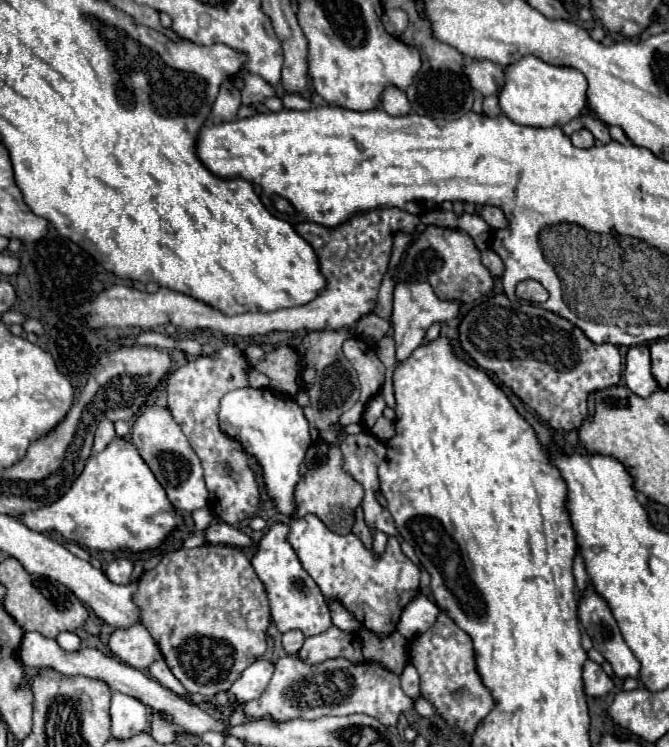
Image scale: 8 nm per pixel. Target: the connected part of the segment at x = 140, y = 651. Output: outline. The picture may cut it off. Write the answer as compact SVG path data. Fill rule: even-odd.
M144 625L114 631L110 635L108 647L112 655L116 655L122 663L140 671L148 671L154 661L162 659L156 641L152 639L152 635L146 631Z

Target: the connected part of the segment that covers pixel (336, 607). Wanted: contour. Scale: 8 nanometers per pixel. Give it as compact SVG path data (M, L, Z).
M332 603L330 605L330 613L332 613L332 623L338 629L344 629L348 633L354 633L356 629L360 629L360 623L340 603Z

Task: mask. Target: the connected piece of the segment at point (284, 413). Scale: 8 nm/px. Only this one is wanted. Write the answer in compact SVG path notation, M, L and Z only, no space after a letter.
M236 389L222 397L218 423L228 437L242 443L248 455L256 457L258 465L262 467L266 493L274 501L278 513L284 517L294 515L294 487L300 481L300 465L304 461L304 453L312 443L308 419L304 417L302 407L294 399L286 399L272 389Z

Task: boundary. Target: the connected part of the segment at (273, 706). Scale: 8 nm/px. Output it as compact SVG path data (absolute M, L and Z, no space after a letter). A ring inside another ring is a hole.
M282 657L276 663L274 677L266 691L258 699L240 705L250 719L272 717L276 721L286 721L296 717L318 719L322 715L364 713L378 719L382 725L396 725L400 713L412 707L414 703L402 691L398 675L378 663L354 665L346 659L330 659L320 665L308 665L298 657Z

